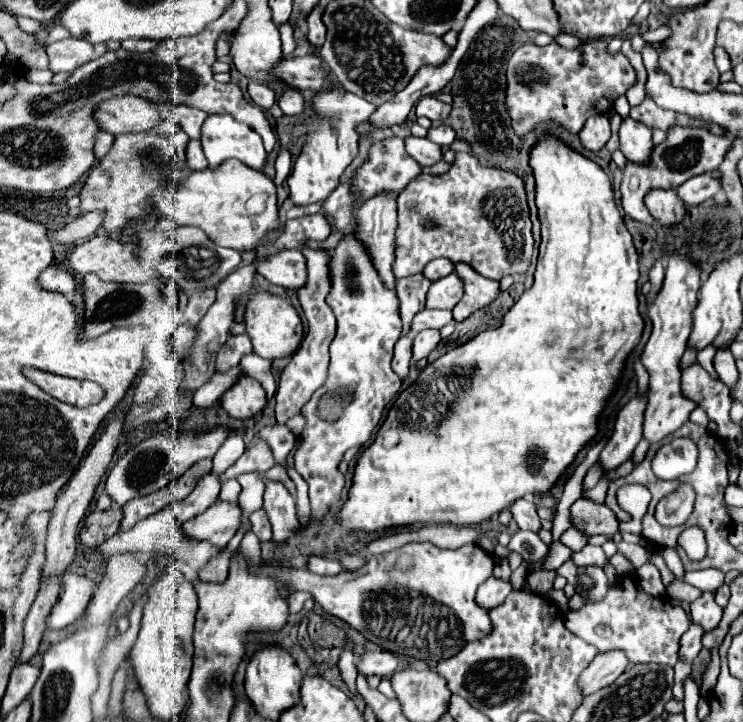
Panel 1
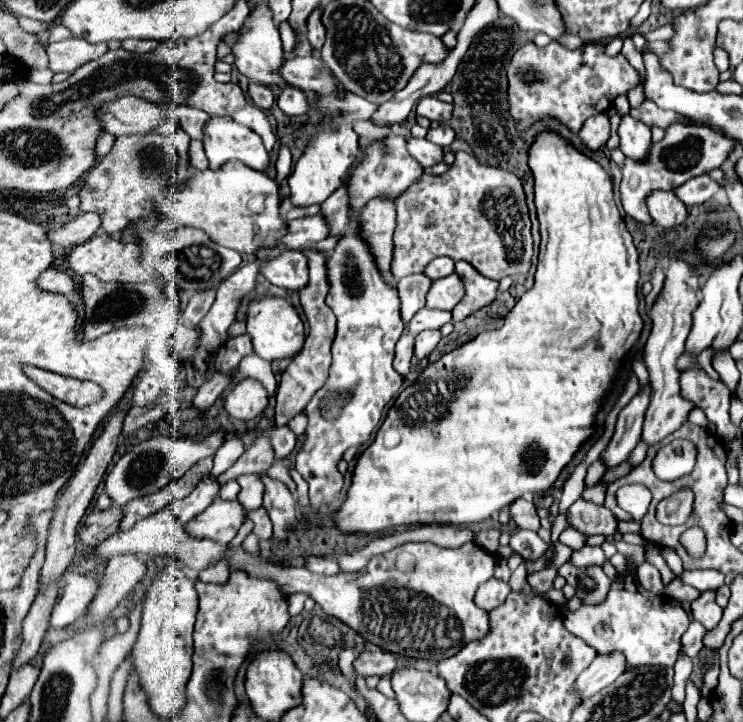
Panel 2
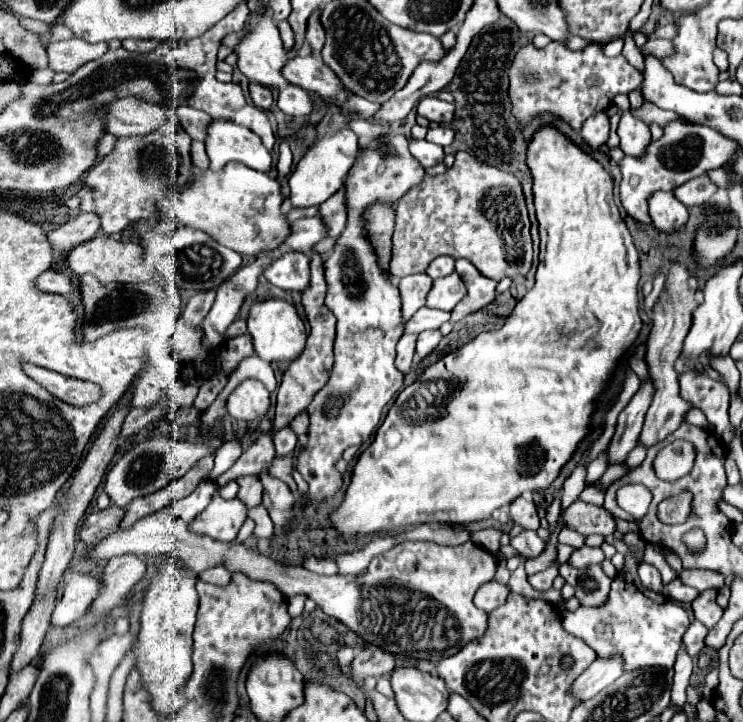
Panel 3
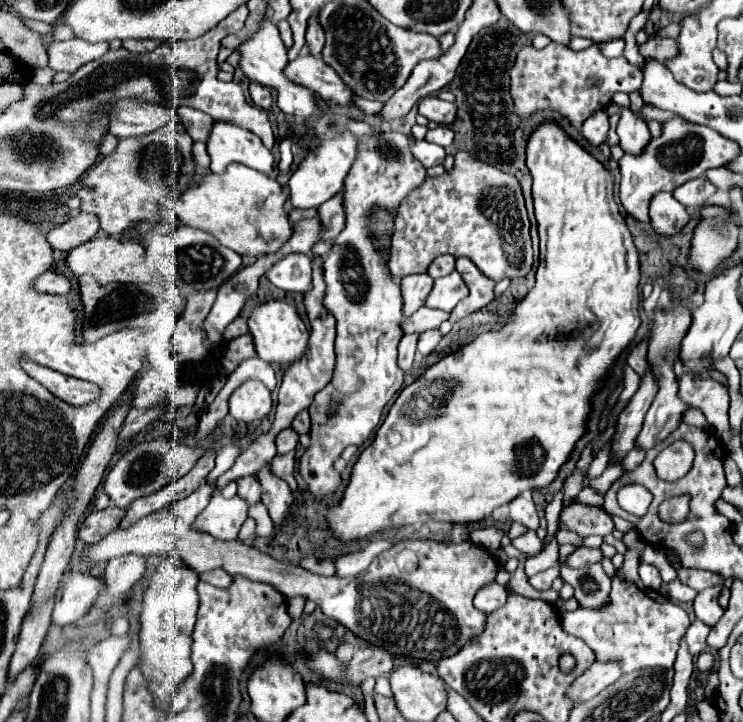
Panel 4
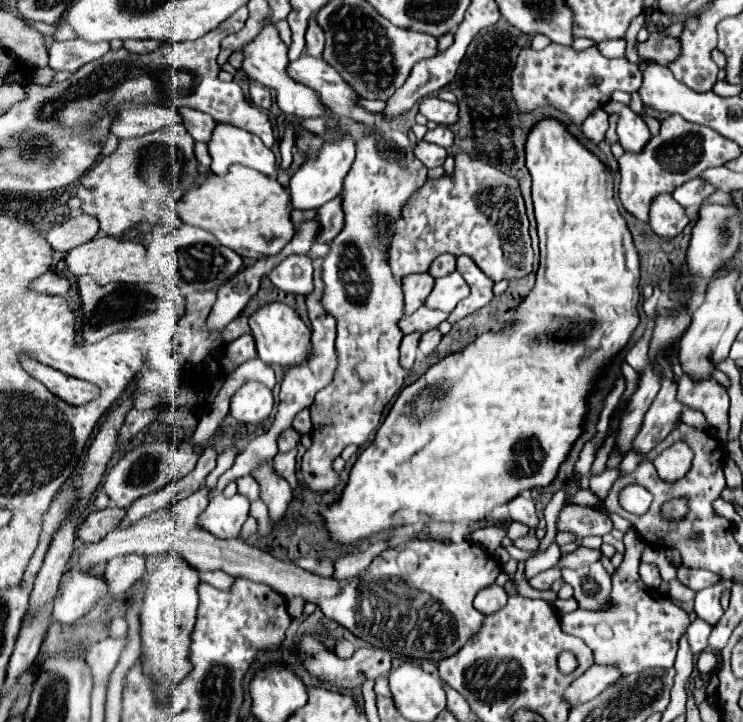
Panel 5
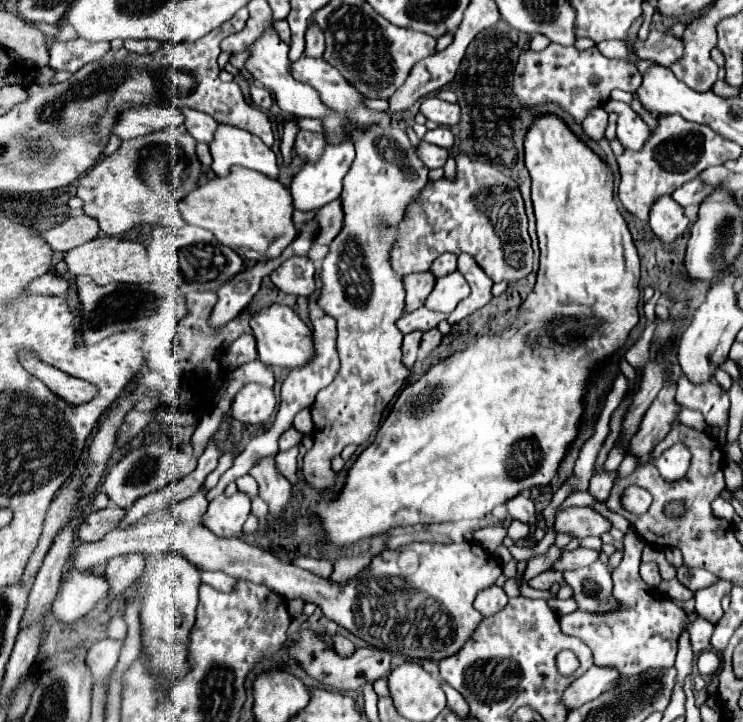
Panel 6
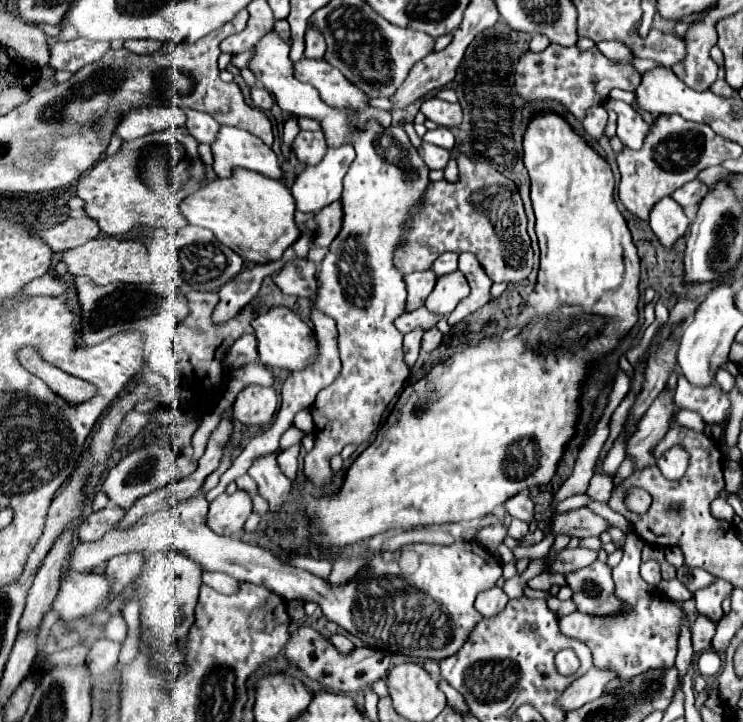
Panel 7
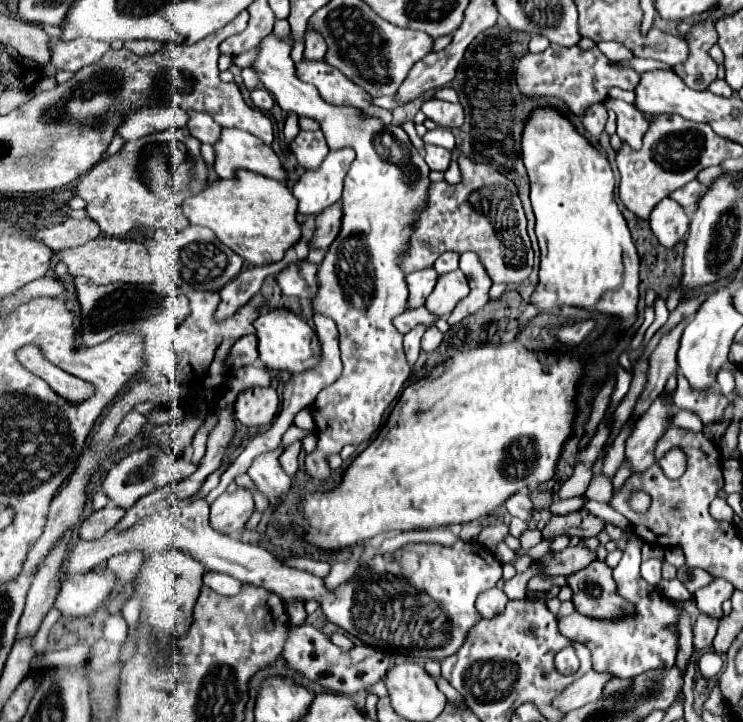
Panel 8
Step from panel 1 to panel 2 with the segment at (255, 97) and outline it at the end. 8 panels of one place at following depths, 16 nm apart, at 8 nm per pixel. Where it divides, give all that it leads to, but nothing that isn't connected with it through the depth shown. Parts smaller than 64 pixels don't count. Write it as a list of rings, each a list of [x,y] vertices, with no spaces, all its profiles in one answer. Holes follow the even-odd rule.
[[[250,82],[248,92],[250,92],[252,102],[254,102],[258,108],[262,108],[262,110],[268,110],[268,108],[274,104],[274,94],[272,94],[272,90],[270,90],[268,86],[264,86],[264,84]]]

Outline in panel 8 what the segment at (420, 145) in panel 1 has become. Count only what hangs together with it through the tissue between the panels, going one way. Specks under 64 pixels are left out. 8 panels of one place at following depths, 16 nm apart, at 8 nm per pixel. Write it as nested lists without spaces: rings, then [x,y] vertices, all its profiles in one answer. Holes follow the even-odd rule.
[[[426,146],[426,154],[424,154],[426,164],[430,166],[430,170],[438,170],[438,172],[446,172],[452,160],[452,152],[440,146]]]

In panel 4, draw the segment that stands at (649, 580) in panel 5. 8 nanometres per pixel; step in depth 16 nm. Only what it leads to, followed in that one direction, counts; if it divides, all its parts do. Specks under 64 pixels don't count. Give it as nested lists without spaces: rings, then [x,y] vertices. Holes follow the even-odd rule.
[[[644,562],[640,564],[640,578],[642,578],[644,586],[650,588],[650,590],[658,590],[660,584],[662,584],[662,578],[660,578],[658,568],[652,566],[652,564],[644,564]]]

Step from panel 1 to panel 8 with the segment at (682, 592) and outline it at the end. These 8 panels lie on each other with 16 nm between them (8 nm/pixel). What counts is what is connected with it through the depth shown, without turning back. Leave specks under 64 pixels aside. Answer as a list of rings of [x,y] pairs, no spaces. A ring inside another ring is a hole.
[[[662,580],[660,584],[658,584],[658,590],[664,594],[664,596],[668,596],[668,598],[672,598],[672,600],[676,600],[676,602],[684,602],[684,600],[690,600],[690,592],[684,588],[684,584],[680,582],[680,580]]]

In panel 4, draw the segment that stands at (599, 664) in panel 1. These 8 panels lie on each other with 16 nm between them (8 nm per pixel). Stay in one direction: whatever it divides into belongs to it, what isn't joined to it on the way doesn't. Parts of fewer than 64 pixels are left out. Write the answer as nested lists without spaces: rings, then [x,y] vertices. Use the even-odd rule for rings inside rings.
[[[594,662],[576,682],[572,682],[572,688],[568,688],[568,698],[574,704],[582,704],[596,694],[600,694],[606,686],[616,682],[622,676],[618,662]]]

